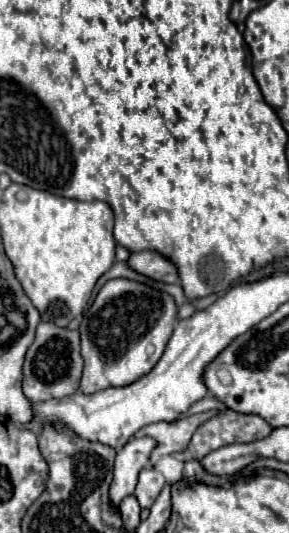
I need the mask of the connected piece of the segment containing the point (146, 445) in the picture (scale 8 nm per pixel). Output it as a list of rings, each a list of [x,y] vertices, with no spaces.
[[[143,436],[143,438],[131,438],[119,450],[119,454],[115,458],[115,470],[113,470],[115,476],[113,476],[113,484],[111,484],[111,502],[115,506],[119,506],[119,502],[125,496],[133,494],[139,472],[149,462],[149,456],[155,446],[157,446],[155,438]]]

